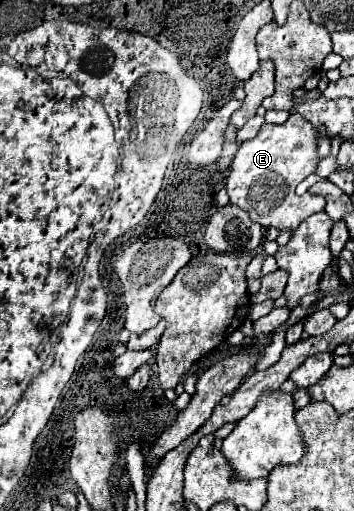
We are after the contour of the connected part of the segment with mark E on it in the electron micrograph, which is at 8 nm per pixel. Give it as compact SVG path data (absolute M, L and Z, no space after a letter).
M292 112L290 118L280 126L264 124L256 138L240 144L232 160L232 170L226 178L230 204L244 208L250 218L264 228L296 230L300 222L304 222L310 214L320 212L326 204L324 196L296 196L294 192L294 188L306 176L316 172L318 162L318 132L298 112Z

